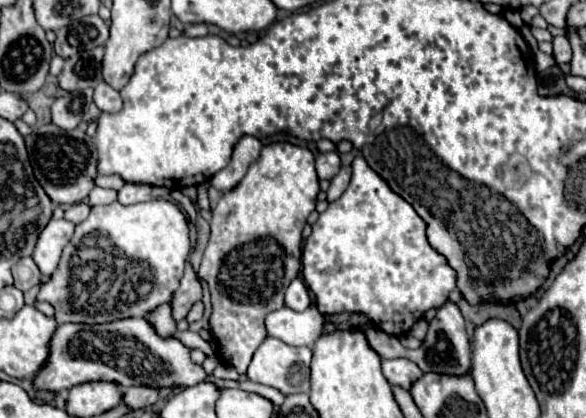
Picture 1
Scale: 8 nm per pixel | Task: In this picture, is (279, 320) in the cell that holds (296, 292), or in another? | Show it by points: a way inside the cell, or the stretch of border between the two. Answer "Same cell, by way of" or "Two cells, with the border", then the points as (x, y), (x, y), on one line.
Two cells, with the border (284, 306), (290, 307), (295, 311), (304, 311), (305, 309), (307, 309), (307, 307), (309, 307), (309, 305), (312, 305), (313, 303)

